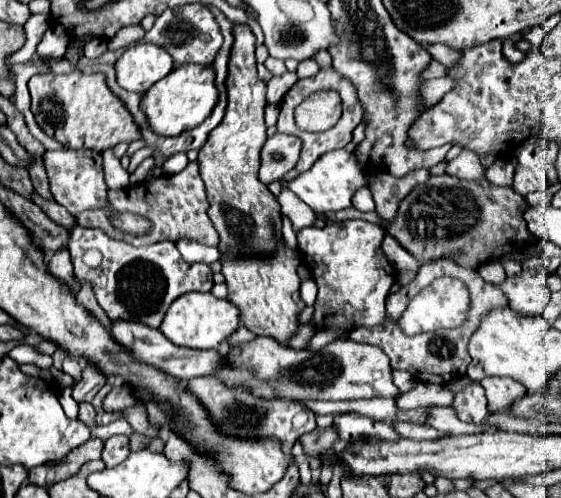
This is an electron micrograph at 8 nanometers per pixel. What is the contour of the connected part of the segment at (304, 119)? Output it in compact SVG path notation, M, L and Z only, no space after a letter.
M333 91L311 95L295 109L297 127L303 131L320 132L333 127L342 113L342 101Z

